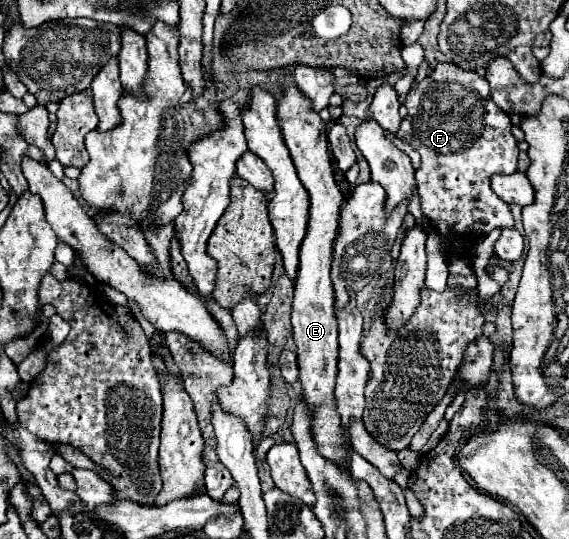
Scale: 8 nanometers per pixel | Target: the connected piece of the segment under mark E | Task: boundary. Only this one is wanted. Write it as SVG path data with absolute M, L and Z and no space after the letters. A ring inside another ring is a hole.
M285 76L281 80L281 98L277 100L277 122L285 144L291 152L293 164L297 168L299 180L307 188L311 196L311 220L307 236L301 244L299 254L299 272L295 282L295 300L293 300L293 338L297 344L297 364L299 364L299 380L301 380L301 394L311 410L311 434L317 446L317 452L337 464L341 470L347 470L347 448L349 440L343 434L341 418L337 414L335 404L335 378L337 378L337 318L333 312L335 292L329 278L331 260L333 260L333 240L337 238L339 228L339 208L343 196L333 178L331 156L327 148L327 124L321 116L311 108L311 100L297 88L293 76Z

